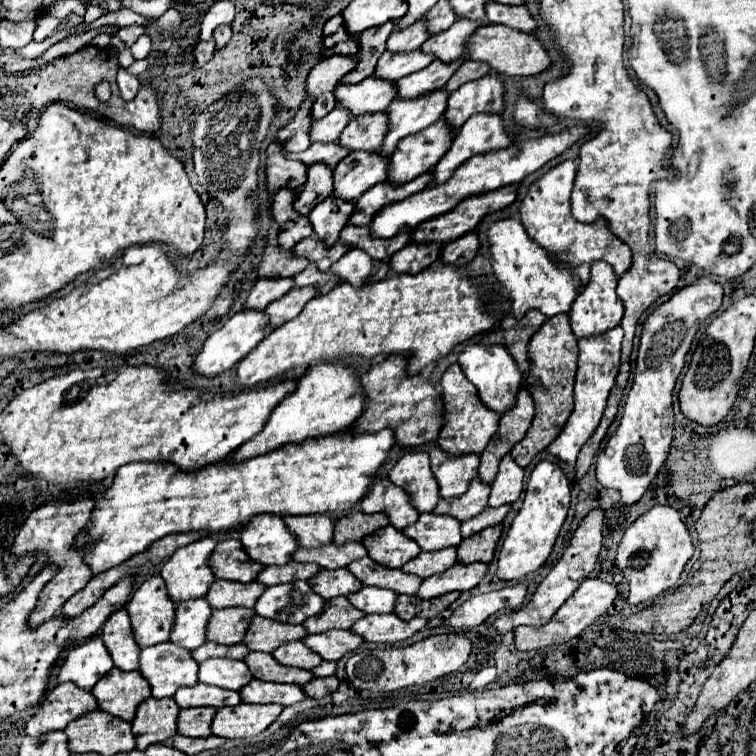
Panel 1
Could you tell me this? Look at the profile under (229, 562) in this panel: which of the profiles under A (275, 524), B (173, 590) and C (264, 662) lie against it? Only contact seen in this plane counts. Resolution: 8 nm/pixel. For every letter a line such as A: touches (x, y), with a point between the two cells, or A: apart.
A: touches (248, 555)
B: touches (209, 560)
C: apart

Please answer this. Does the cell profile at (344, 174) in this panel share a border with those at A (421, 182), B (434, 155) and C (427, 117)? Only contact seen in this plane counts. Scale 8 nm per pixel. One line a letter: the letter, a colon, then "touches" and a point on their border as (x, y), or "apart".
A: touches (370, 188)
B: touches (386, 169)
C: touches (383, 155)

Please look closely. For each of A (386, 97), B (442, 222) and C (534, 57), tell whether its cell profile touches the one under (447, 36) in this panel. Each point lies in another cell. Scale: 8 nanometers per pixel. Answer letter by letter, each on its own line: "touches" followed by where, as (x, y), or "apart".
A: apart
B: apart
C: touches (472, 33)

